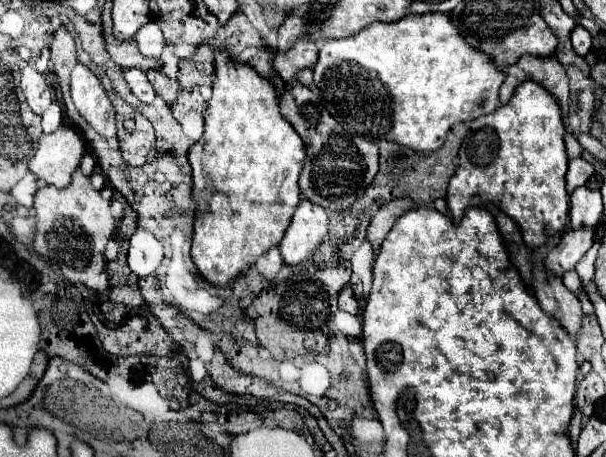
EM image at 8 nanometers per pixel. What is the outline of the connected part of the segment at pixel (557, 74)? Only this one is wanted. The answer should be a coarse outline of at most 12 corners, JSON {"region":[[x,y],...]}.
{"region":[[522,56],[506,68],[500,102],[536,80],[568,112],[568,76],[556,56]]}

